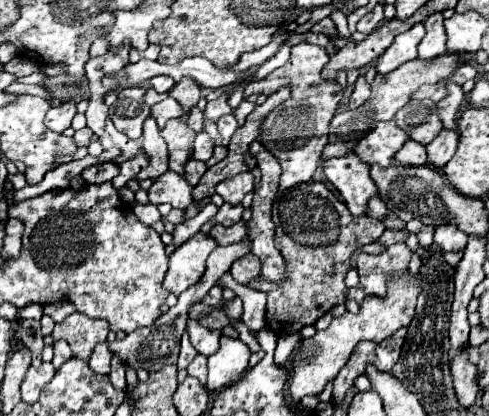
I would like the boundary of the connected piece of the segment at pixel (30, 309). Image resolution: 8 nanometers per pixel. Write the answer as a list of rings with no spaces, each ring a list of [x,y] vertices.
[[[36,303],[18,311],[18,319],[40,319],[40,317],[42,317],[42,305]]]

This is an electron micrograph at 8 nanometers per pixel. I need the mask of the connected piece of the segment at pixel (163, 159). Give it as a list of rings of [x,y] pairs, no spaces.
[[[152,117],[144,121],[144,133],[142,133],[142,149],[148,155],[148,167],[144,167],[134,179],[158,179],[168,169],[168,149],[166,141],[160,135],[160,129]]]

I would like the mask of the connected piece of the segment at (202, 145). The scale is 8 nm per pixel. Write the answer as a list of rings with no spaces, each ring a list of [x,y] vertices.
[[[200,131],[196,135],[196,141],[194,141],[194,151],[192,151],[192,157],[198,159],[198,161],[208,161],[212,157],[212,151],[214,151],[214,141],[208,139],[206,131]]]

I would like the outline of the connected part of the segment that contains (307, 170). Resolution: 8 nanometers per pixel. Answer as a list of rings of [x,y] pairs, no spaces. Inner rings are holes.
[[[298,43],[292,47],[292,55],[286,65],[270,73],[264,81],[250,83],[244,89],[243,98],[247,99],[252,93],[274,93],[282,85],[292,87],[292,97],[278,105],[262,123],[260,127],[260,143],[280,161],[282,165],[282,177],[280,177],[280,191],[286,191],[290,187],[296,187],[298,183],[312,181],[318,163],[320,153],[324,145],[328,143],[328,123],[334,117],[338,103],[342,99],[342,89],[336,85],[336,81],[324,81],[320,77],[322,67],[328,63],[328,53],[324,47],[310,45],[310,43]]]

